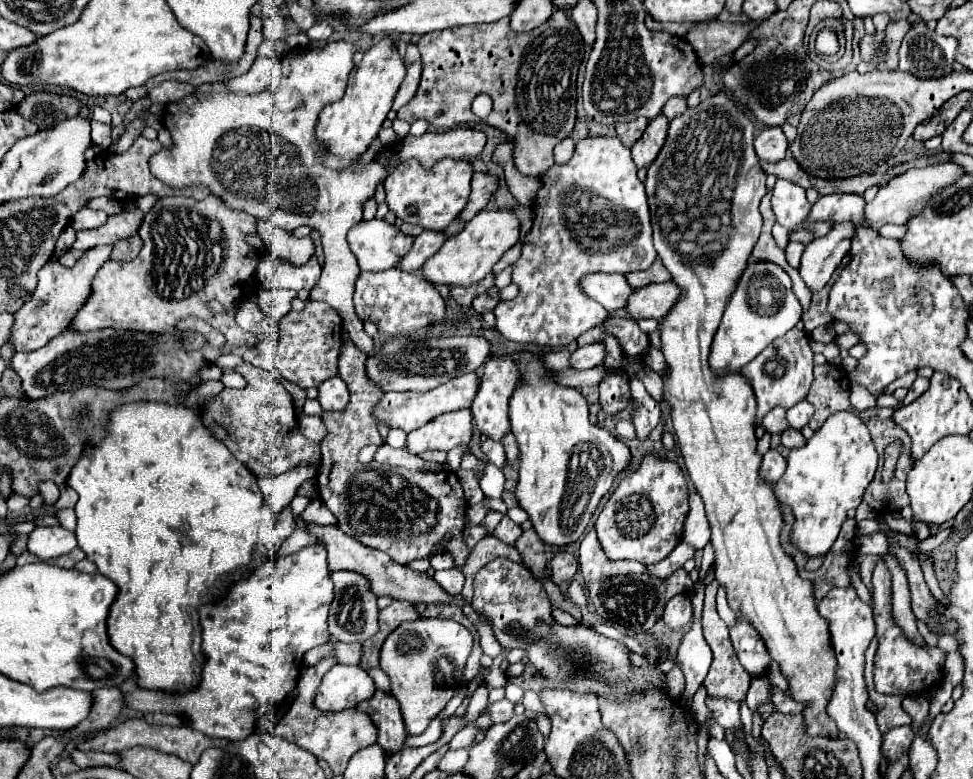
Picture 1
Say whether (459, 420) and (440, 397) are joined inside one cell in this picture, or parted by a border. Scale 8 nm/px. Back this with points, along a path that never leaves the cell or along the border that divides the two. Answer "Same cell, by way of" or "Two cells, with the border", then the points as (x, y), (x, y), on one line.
Two cells, with the border (407, 434), (410, 431), (420, 429), (420, 427), (429, 423), (432, 419), (438, 418), (438, 415), (448, 414), (460, 409), (469, 409)

